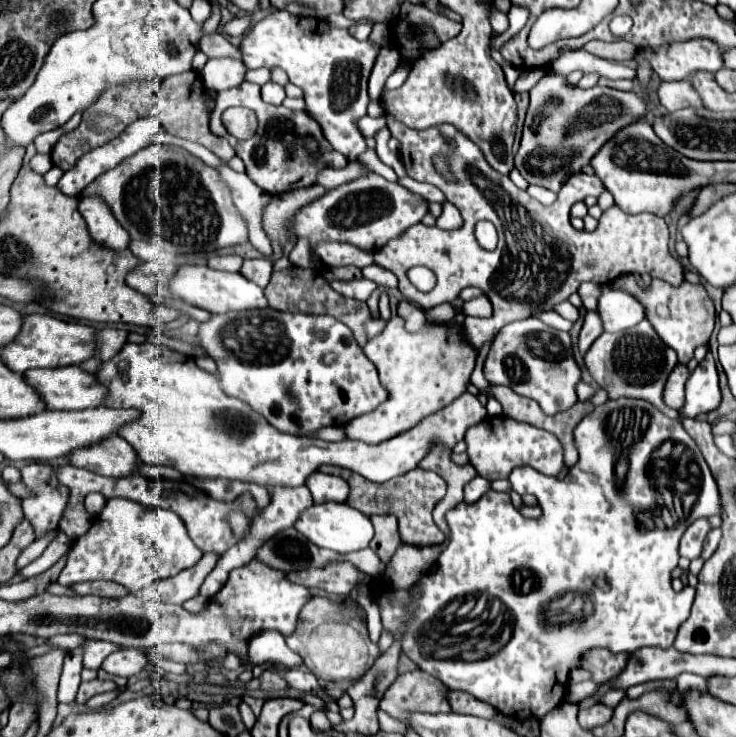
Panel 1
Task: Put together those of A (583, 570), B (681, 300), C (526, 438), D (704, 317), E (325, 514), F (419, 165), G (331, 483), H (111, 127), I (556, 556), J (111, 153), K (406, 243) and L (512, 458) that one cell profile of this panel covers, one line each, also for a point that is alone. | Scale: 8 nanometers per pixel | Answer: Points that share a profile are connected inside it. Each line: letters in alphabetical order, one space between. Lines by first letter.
A I
B D
C L
E
F K
G
H
J

